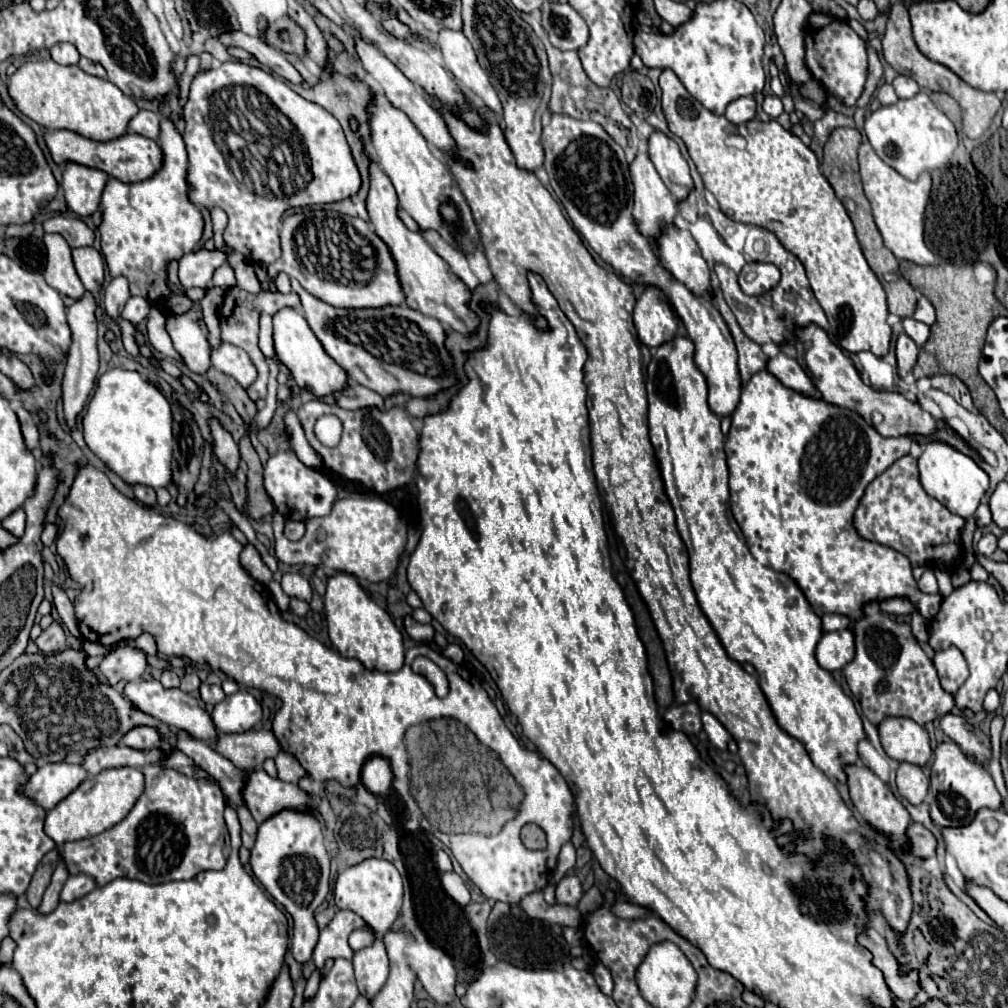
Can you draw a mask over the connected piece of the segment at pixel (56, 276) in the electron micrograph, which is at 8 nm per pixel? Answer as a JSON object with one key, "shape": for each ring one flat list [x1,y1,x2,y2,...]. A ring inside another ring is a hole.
{"shape":[[52,233,44,235,44,243,48,249,48,263,44,269,46,283,54,287,60,295,78,301,86,293,86,289,74,269,70,257,70,245,64,241,64,237,56,237]]}

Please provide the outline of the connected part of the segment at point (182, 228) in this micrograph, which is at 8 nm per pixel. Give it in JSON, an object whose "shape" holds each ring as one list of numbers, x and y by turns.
{"shape":[[170,97,160,99,160,149,162,149,162,167,146,181,138,183,122,183,118,179,110,179,106,183,104,195,102,195,102,223,100,223,100,245,102,245,102,255,106,259,108,271,112,277,124,275,130,283,130,293,132,295,142,295,150,303,160,301,162,297,168,297,168,287,166,287,166,277,168,277,168,263,172,259,180,259,180,255,190,253,194,245,202,237,204,221,200,215,200,209,188,201,188,185,184,185,184,173,188,173,188,157,184,149,182,135,178,133,174,121,172,121,172,109,170,109]]}

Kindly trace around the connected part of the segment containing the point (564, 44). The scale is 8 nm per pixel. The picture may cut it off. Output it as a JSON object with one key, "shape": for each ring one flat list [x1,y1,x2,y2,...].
{"shape":[[568,3,544,5,542,25,548,31,550,43,562,51,576,51,588,43,588,25]]}

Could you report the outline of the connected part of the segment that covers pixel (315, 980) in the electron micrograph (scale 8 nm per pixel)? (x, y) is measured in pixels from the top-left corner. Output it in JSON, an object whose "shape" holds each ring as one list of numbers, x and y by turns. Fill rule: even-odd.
{"shape":[[315,969,312,975,310,976,306,984,305,990,304,990,304,999,305,1000,314,998,314,996,316,995,318,991,319,983,320,983,319,970]]}

